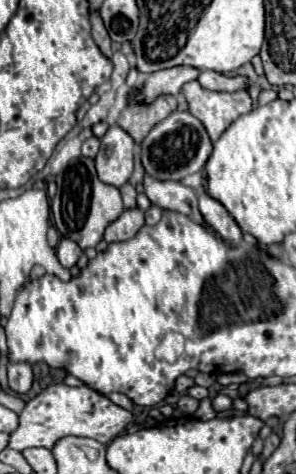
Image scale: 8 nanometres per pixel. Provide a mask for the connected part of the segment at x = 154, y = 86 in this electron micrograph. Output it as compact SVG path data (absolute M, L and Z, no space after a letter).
M177 65L171 69L155 71L143 81L135 99L139 103L151 103L159 95L179 95L183 83L197 79L199 73L201 73L199 69L191 69L187 65Z

